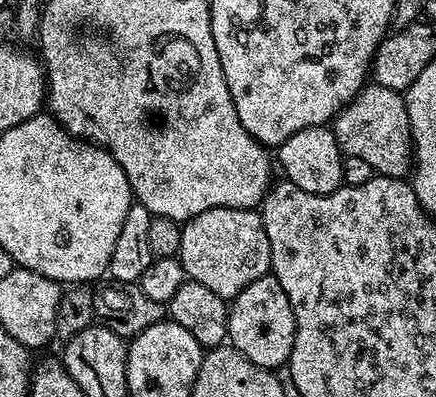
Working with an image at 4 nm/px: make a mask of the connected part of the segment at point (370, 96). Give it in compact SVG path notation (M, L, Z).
M374 83L364 85L362 91L336 115L333 132L342 153L365 159L378 176L403 179L412 172L411 125L407 122L407 102L402 92Z

